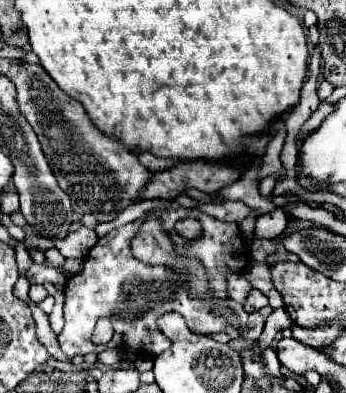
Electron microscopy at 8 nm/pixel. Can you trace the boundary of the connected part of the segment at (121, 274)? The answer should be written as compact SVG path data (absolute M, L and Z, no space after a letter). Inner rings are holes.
M143 219L131 221L123 227L117 227L109 231L105 237L101 237L95 247L87 253L85 265L81 275L73 275L67 281L65 287L65 327L59 335L59 343L63 353L73 359L75 355L87 355L87 353L101 353L111 347L141 347L139 351L157 357L165 349L171 347L171 341L163 333L149 333L157 331L157 315L167 311L177 311L187 321L187 327L193 333L217 333L225 331L231 333L231 337L237 337L237 329L233 325L221 321L219 317L209 313L209 307L205 303L197 303L191 299L181 285L157 285L165 283L165 279L173 279L173 271L165 265L143 265L131 255L131 239L137 233ZM107 315L113 323L113 339L105 345L93 343L93 329L97 317Z

